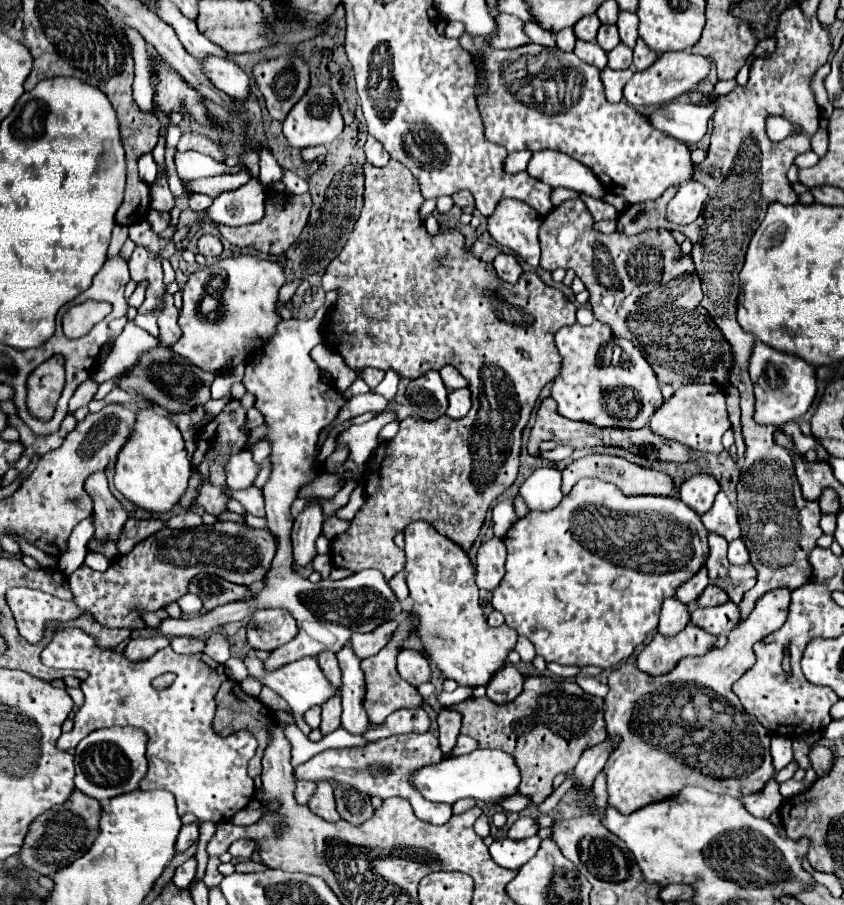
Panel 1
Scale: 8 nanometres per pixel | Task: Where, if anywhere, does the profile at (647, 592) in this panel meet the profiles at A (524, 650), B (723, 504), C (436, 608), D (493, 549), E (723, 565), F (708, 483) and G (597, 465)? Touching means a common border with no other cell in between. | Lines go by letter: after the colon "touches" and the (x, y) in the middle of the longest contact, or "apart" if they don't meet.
A: touches (530, 641)
B: touches (704, 524)
C: touches (511, 627)
D: touches (504, 563)
E: touches (708, 548)
F: touches (688, 506)
G: touches (618, 488)

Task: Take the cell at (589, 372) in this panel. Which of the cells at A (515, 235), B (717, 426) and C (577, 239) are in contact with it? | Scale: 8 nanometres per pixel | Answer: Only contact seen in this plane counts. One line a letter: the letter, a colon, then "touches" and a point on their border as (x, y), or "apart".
A: apart
B: touches (654, 412)
C: touches (634, 345)

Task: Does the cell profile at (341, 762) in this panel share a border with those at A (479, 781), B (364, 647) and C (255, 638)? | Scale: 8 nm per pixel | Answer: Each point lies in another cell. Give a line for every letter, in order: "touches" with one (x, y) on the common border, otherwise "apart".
A: touches (418, 788)
B: apart
C: apart

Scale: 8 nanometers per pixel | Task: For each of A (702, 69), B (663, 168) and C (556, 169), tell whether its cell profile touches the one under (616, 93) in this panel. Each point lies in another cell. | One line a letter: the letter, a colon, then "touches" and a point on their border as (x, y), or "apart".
A: touches (626, 83)
B: touches (603, 91)
C: apart

